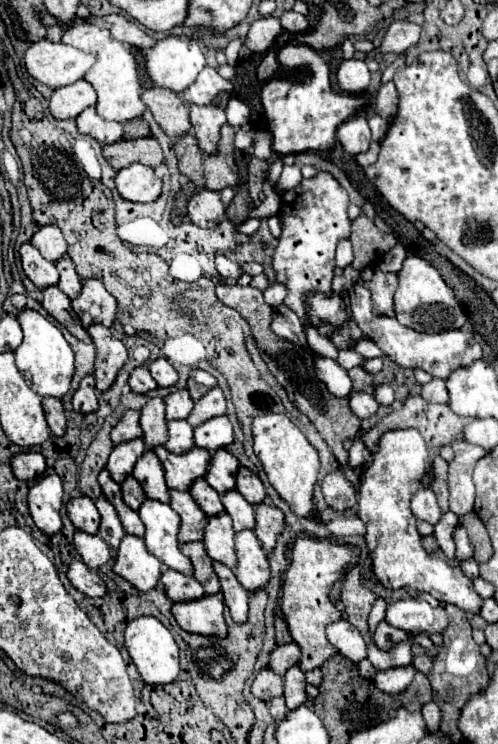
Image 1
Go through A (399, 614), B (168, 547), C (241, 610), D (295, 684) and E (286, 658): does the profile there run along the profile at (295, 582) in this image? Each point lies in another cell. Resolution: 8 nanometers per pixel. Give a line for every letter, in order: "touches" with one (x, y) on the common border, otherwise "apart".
A: apart
B: apart
C: apart
D: touches (299, 668)
E: touches (299, 651)

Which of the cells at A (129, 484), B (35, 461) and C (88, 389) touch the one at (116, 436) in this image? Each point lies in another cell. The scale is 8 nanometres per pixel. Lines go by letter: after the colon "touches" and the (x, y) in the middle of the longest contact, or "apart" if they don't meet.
A: apart
B: apart
C: apart

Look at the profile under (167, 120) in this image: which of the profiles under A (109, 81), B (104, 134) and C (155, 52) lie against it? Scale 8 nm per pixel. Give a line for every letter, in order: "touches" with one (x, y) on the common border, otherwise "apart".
A: touches (141, 99)
B: apart
C: touches (168, 89)

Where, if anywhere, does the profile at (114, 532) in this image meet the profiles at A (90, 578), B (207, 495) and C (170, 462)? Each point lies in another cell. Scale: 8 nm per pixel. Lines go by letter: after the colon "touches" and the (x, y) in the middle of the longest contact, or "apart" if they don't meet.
A: apart
B: apart
C: apart

